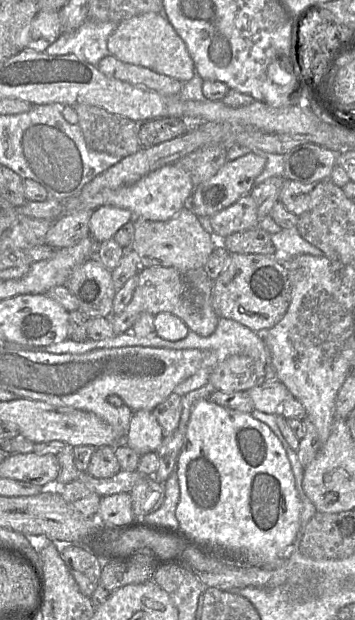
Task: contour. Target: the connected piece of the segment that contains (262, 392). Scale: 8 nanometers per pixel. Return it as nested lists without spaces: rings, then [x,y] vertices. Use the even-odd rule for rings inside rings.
[[[278,380],[253,387],[247,391],[247,395],[256,410],[271,415],[280,415],[283,402],[293,397],[285,385]]]

